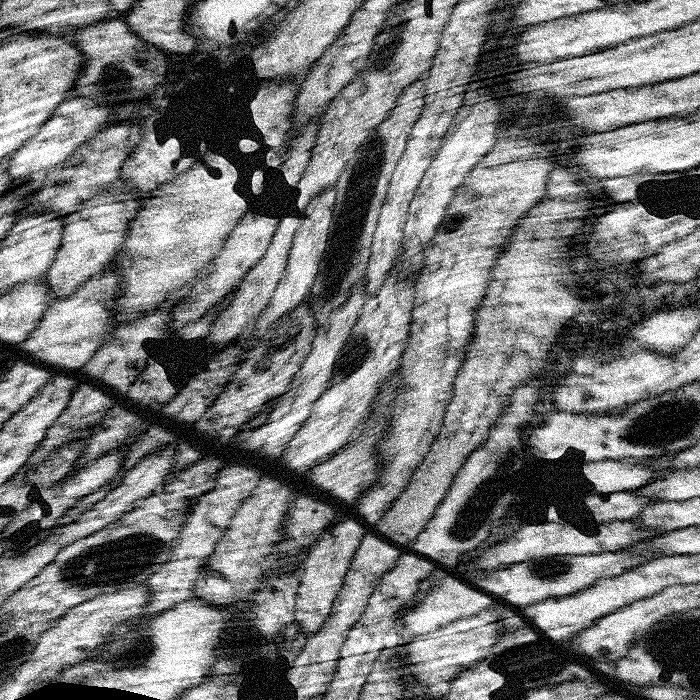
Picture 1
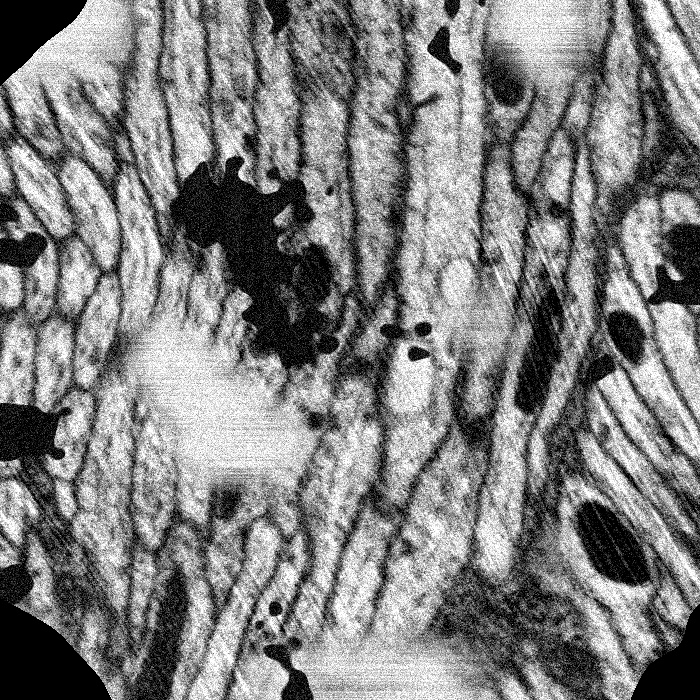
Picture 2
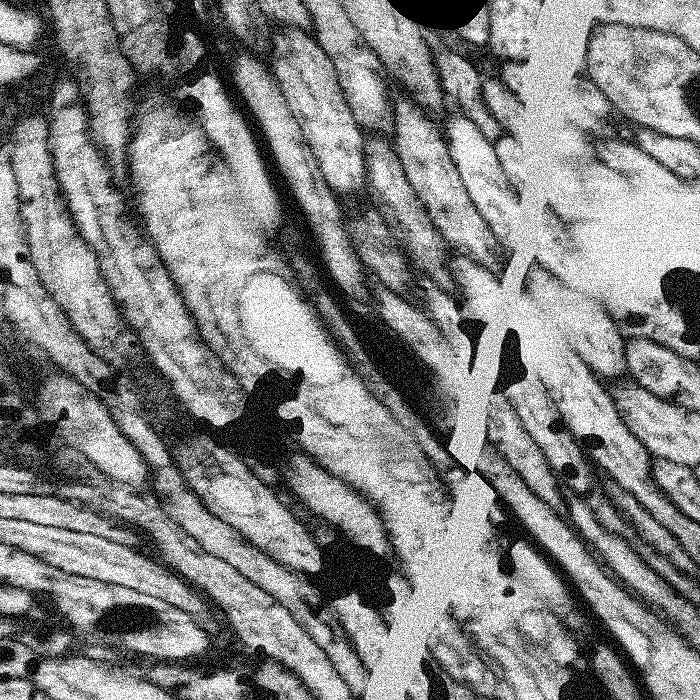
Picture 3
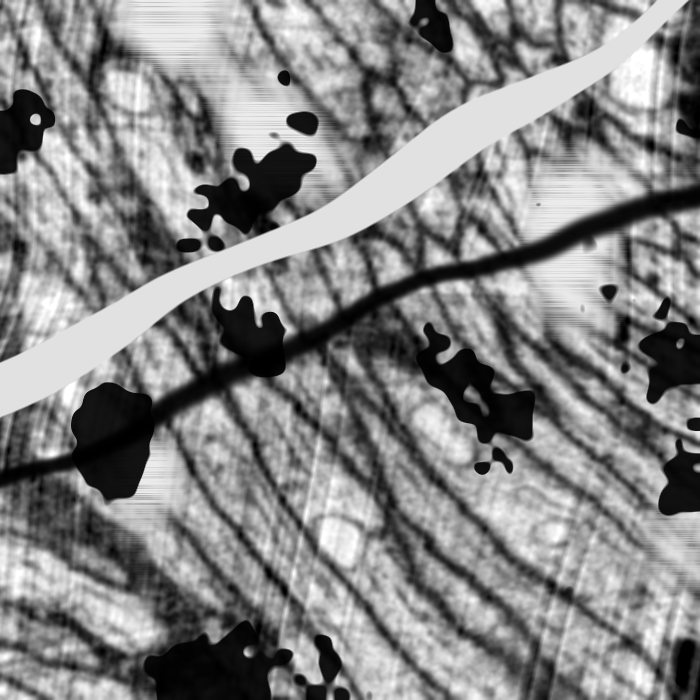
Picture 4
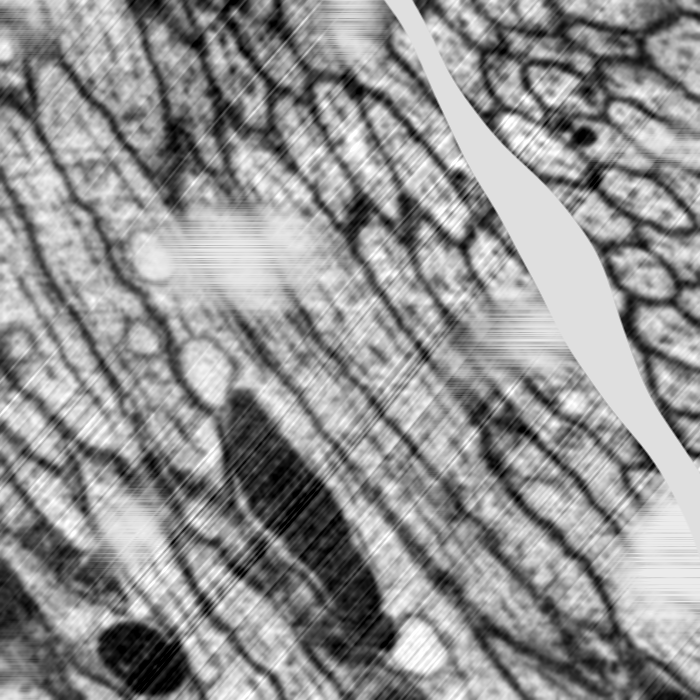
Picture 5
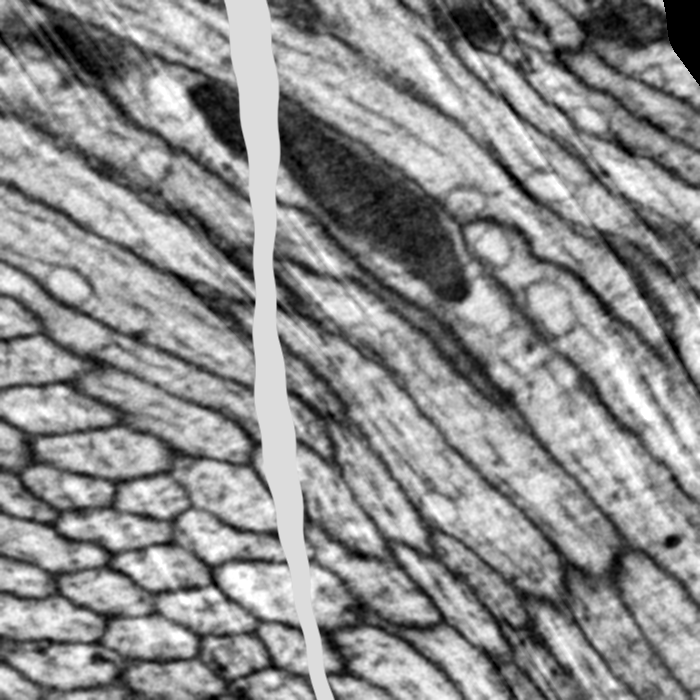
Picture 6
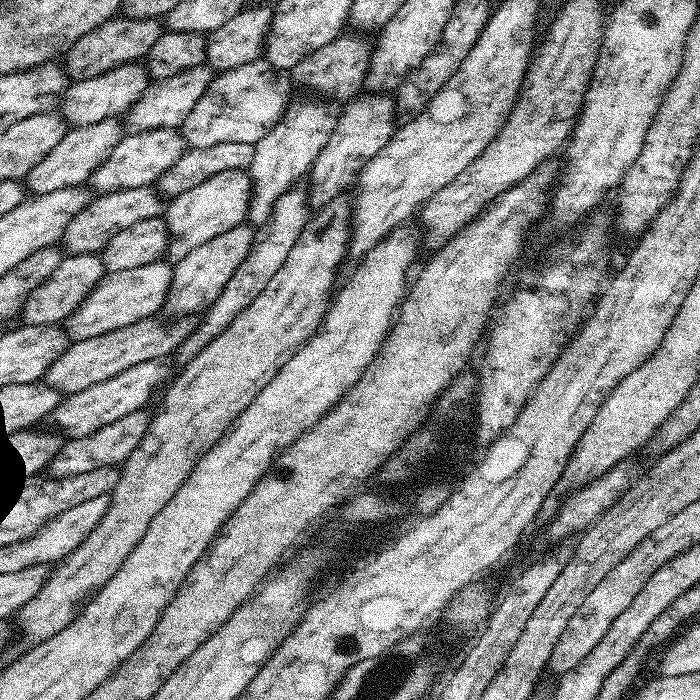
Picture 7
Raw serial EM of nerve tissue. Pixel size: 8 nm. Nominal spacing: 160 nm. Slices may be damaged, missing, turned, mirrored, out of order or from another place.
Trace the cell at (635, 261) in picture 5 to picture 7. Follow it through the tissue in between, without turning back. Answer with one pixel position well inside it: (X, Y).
(138, 246)

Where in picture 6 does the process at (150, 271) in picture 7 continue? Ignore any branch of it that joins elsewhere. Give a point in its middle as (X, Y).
(116, 453)

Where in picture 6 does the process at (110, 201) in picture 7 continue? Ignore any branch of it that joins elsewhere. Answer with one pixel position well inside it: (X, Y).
(111, 529)

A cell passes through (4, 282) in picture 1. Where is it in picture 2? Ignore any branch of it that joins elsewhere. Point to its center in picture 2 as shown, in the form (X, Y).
(79, 275)

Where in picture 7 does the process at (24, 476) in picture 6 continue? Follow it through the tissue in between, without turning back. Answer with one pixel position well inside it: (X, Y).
(64, 289)

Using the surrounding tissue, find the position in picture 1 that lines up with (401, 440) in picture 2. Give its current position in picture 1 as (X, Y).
(426, 302)

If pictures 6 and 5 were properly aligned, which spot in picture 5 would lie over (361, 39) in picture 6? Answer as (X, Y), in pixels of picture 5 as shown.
(256, 661)

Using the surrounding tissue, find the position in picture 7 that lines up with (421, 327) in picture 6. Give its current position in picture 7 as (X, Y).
(414, 343)

